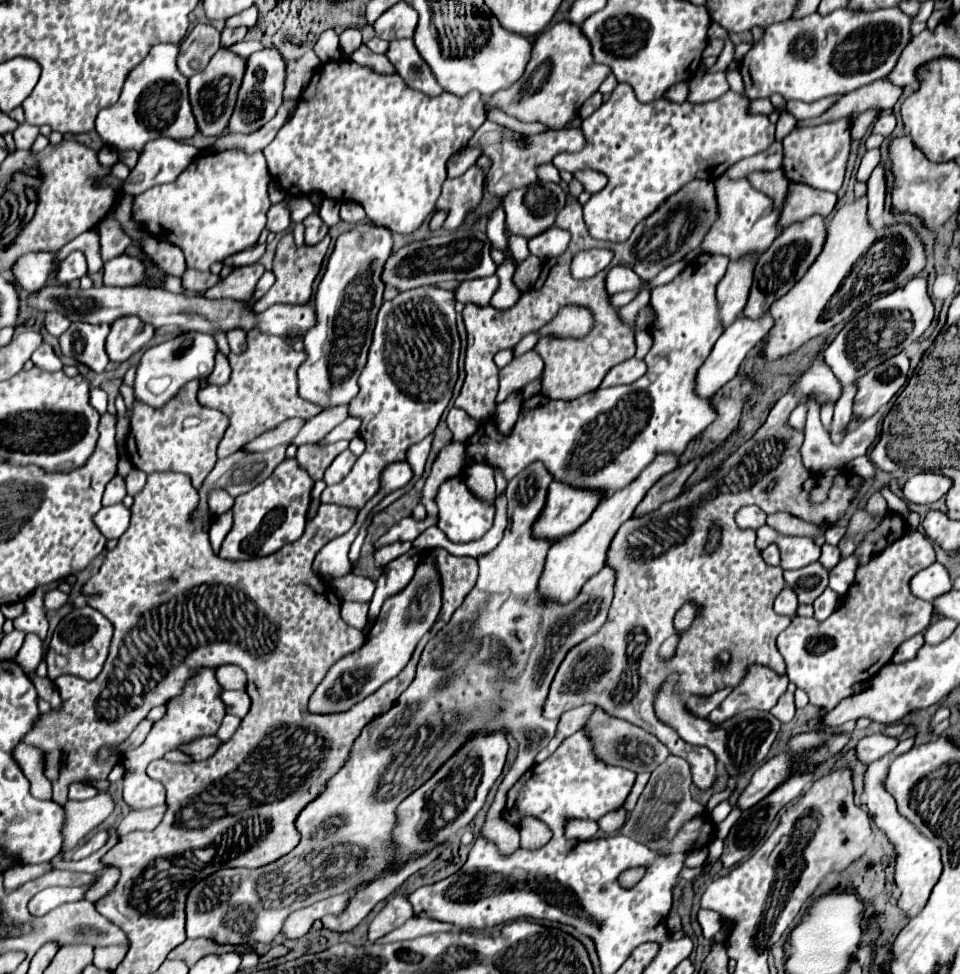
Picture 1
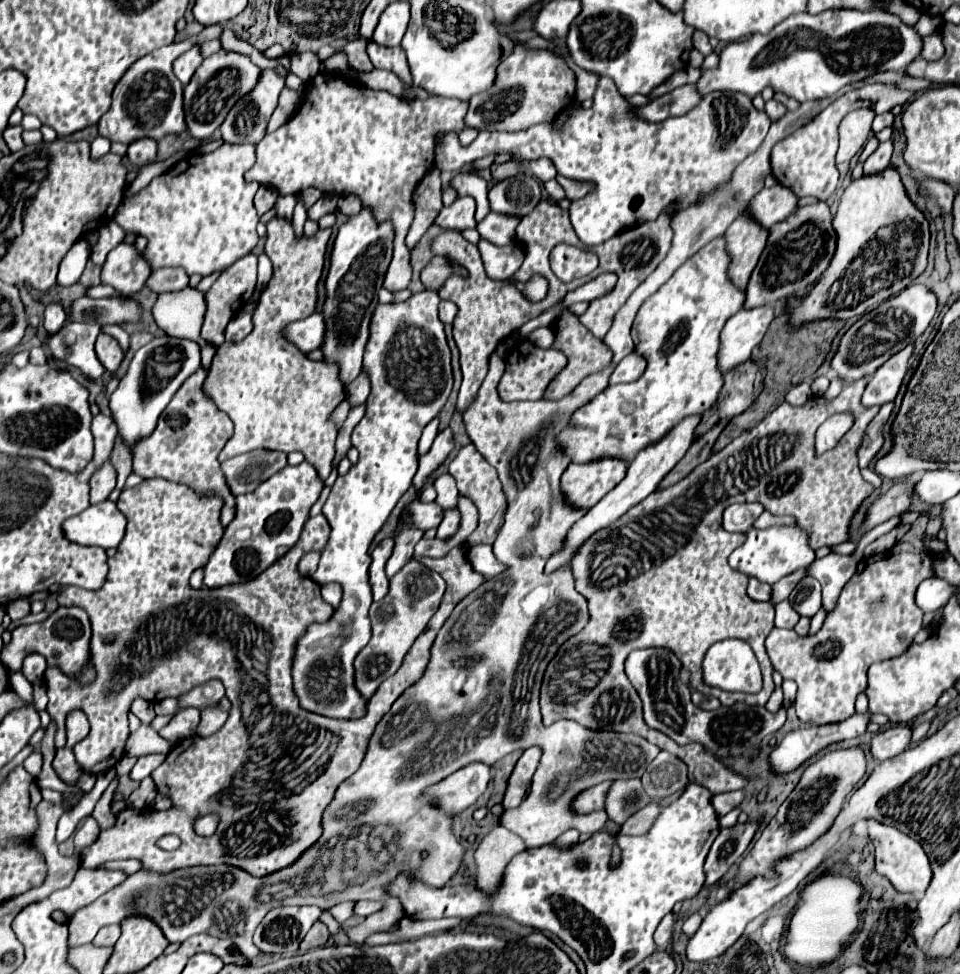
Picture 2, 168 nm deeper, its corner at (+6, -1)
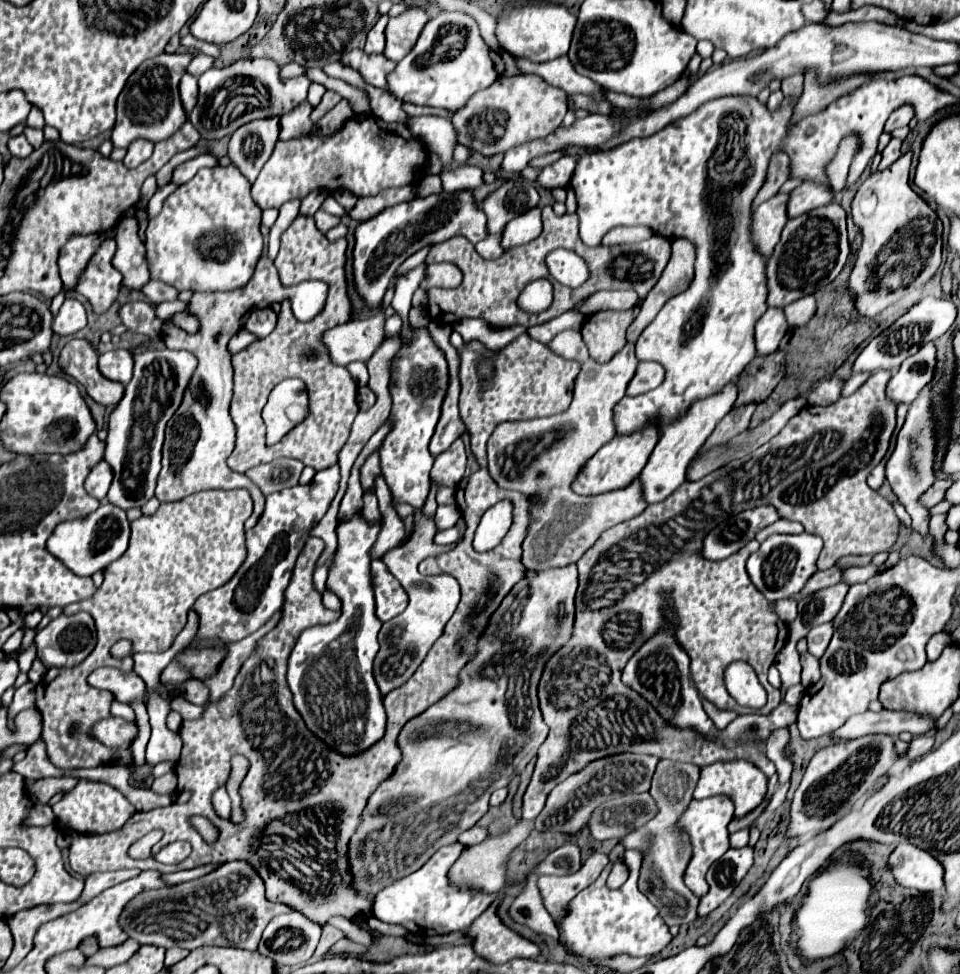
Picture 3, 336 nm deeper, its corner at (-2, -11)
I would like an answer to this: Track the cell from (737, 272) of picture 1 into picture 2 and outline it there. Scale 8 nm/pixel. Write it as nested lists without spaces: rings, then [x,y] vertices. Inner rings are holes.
[[[749,213],[739,215],[729,225],[729,229],[725,233],[727,253],[731,257],[727,275],[737,289],[745,291],[749,275],[755,269],[761,251],[765,249],[767,235],[769,235],[769,231],[759,227],[755,221],[751,221]]]

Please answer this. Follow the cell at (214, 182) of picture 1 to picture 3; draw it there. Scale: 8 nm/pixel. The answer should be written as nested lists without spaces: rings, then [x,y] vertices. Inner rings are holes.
[[[235,165],[199,169],[199,173],[175,193],[171,193],[157,217],[149,219],[145,231],[147,261],[151,267],[151,279],[159,279],[177,291],[233,291],[243,287],[255,269],[257,259],[261,257],[263,237],[259,231],[261,209],[251,199],[251,183],[241,175]]]

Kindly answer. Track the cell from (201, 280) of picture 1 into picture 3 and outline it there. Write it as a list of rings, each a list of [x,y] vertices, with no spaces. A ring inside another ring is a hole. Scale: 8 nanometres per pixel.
[[[149,281],[147,285],[141,287],[141,293],[151,301],[151,303],[161,303],[161,301],[175,301],[177,299],[177,289],[163,283],[163,281]]]

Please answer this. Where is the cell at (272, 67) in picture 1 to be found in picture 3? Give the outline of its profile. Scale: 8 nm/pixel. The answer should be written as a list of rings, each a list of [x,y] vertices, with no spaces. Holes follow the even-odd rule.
[[[259,119],[239,127],[229,141],[229,157],[233,165],[255,183],[261,167],[271,157],[279,137],[279,119]]]

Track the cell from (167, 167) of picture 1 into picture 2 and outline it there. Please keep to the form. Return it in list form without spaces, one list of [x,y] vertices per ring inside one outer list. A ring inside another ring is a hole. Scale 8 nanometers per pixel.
[[[143,137],[143,139],[133,141],[129,145],[129,149],[127,149],[127,159],[137,169],[143,169],[145,165],[155,163],[155,159],[157,159],[157,141],[153,141],[149,137]]]

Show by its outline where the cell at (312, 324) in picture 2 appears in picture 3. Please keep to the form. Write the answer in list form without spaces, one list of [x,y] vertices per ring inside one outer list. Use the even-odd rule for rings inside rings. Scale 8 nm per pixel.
[[[383,313],[333,327],[323,335],[323,343],[329,347],[331,361],[343,367],[353,361],[367,363],[371,355],[379,349],[383,339],[385,339]]]

